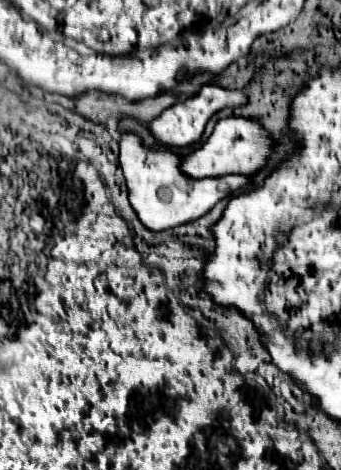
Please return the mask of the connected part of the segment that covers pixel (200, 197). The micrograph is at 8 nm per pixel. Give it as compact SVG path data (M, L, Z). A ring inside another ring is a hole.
M125 132L121 136L119 148L121 148L119 160L121 160L125 180L127 180L129 202L135 214L139 216L139 220L143 222L143 226L153 232L161 232L161 230L169 230L185 222L193 222L201 218L203 214L207 214L219 200L227 198L237 188L249 184L249 176L241 176L241 174L201 178L201 180L187 178L177 168L179 166L177 154L169 150L147 148L143 140L133 132Z

